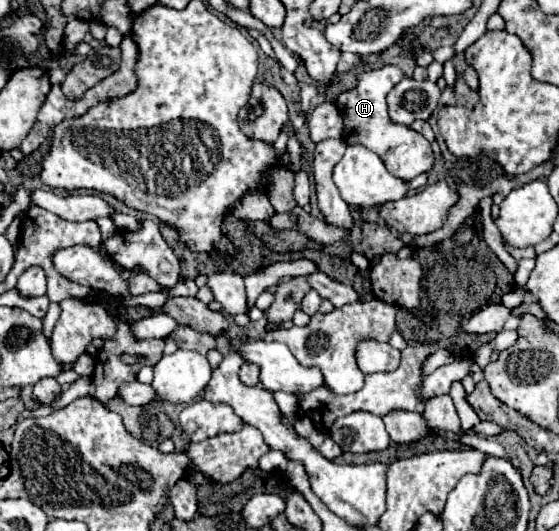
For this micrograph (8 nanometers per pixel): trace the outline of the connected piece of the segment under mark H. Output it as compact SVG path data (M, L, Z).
M384 65L374 71L364 71L356 79L356 87L340 93L334 101L334 105L340 109L340 113L344 117L344 137L342 139L346 141L346 145L364 145L366 149L370 149L384 161L386 169L394 177L410 181L416 175L432 169L434 155L432 155L430 143L420 133L416 133L414 129L410 129L406 125L394 123L388 115L386 95L390 93L390 89L396 83L400 83L402 77L404 77L404 73L396 65Z

